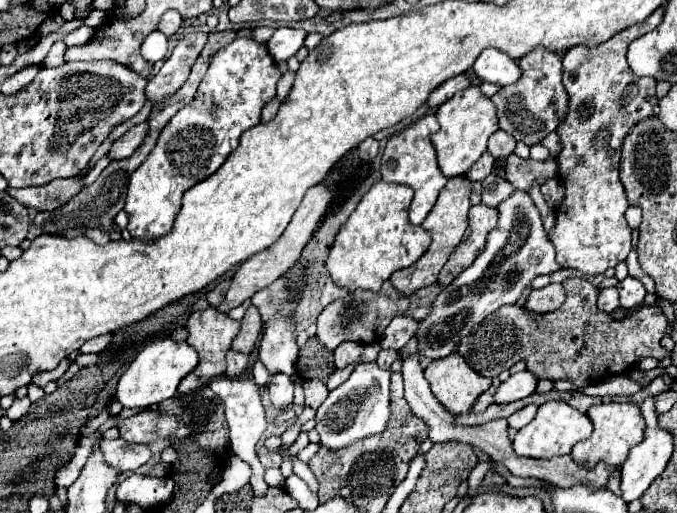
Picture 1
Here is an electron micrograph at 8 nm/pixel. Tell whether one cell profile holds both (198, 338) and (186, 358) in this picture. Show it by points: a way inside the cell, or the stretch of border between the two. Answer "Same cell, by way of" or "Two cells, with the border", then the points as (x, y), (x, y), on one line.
Two cells, with the border (177, 394), (177, 390), (179, 384), (181, 383), (181, 380), (185, 378), (186, 375), (189, 375), (197, 367), (199, 361), (197, 351), (186, 341)

